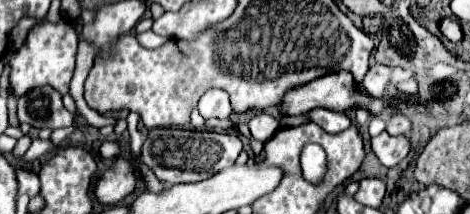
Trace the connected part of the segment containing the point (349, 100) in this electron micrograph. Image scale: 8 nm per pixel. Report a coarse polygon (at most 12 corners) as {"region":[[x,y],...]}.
{"region":[[347,71],[323,75],[289,89],[281,115],[323,107],[365,107],[383,115],[383,99],[353,89]]}

